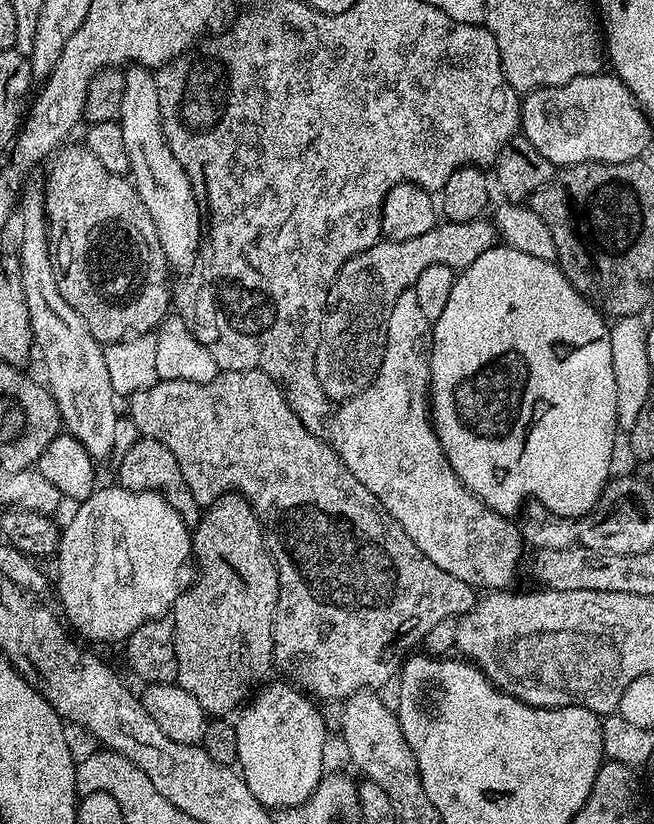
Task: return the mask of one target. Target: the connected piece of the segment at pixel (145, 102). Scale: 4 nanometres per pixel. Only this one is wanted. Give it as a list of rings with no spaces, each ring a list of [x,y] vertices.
[[[132,66],[127,69],[128,73],[123,73],[122,83],[124,86],[124,93],[120,96],[120,114],[118,117],[119,124],[122,128],[123,141],[126,142],[126,151],[129,154],[129,166],[128,172],[130,173],[130,179],[136,186],[136,192],[142,198],[142,206],[146,206],[146,210],[150,214],[150,218],[154,222],[154,230],[158,234],[158,242],[162,246],[165,258],[168,259],[169,265],[173,269],[184,268],[183,270],[191,269],[192,265],[196,263],[198,259],[198,253],[200,251],[200,241],[202,239],[202,209],[196,202],[196,196],[192,192],[192,183],[190,178],[186,174],[186,170],[182,166],[182,162],[178,162],[178,158],[174,158],[174,150],[170,150],[170,146],[166,142],[164,137],[164,127],[160,121],[160,107],[158,106],[158,86],[156,85],[156,77],[149,69],[141,68],[139,66]]]

